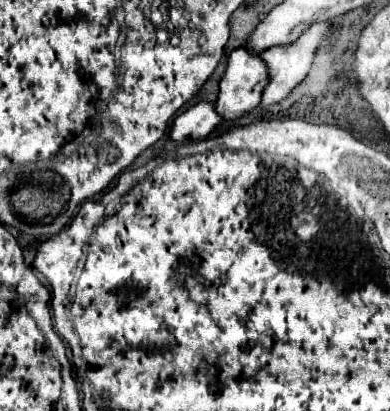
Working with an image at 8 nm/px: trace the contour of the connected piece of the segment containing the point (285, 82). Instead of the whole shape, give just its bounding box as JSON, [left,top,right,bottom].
[261,22,331,108]

